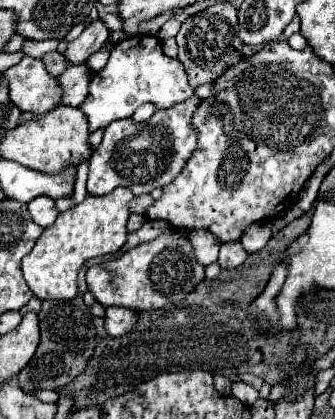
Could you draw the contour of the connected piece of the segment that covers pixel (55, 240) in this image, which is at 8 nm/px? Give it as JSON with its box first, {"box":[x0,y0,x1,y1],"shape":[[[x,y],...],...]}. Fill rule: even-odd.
{"box":[20,186,134,300],"shape":[[[118,186],[110,194],[100,196],[100,198],[86,196],[86,200],[78,204],[74,210],[58,214],[56,222],[42,232],[32,252],[26,254],[20,262],[24,280],[28,282],[36,298],[68,300],[76,296],[76,278],[78,278],[80,266],[90,258],[118,252],[122,244],[126,242],[128,238],[126,220],[130,216],[128,202],[132,198],[134,198],[132,190]]]}

